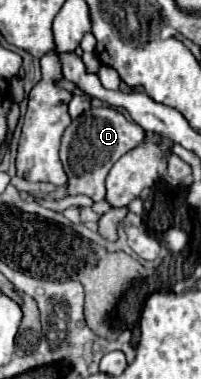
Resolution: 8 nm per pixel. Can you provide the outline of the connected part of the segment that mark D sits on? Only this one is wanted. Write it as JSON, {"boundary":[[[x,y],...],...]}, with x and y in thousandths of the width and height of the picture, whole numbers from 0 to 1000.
{"boundary":[[[552,282],[443,288],[363,314],[353,330],[323,340],[303,372],[303,425],[343,467],[343,515],[433,515],[463,530],[512,530],[532,456],[592,414],[672,393],[711,367],[721,346],[682,325],[632,319],[612,298]]]}

